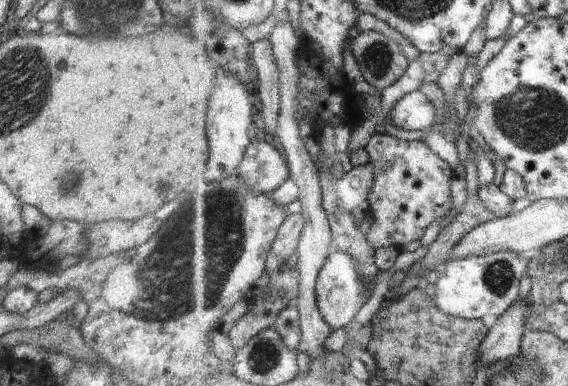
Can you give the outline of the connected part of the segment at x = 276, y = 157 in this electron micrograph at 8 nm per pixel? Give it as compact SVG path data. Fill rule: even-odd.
M271 140L251 143L236 175L244 177L255 189L273 193L291 179L291 166Z

